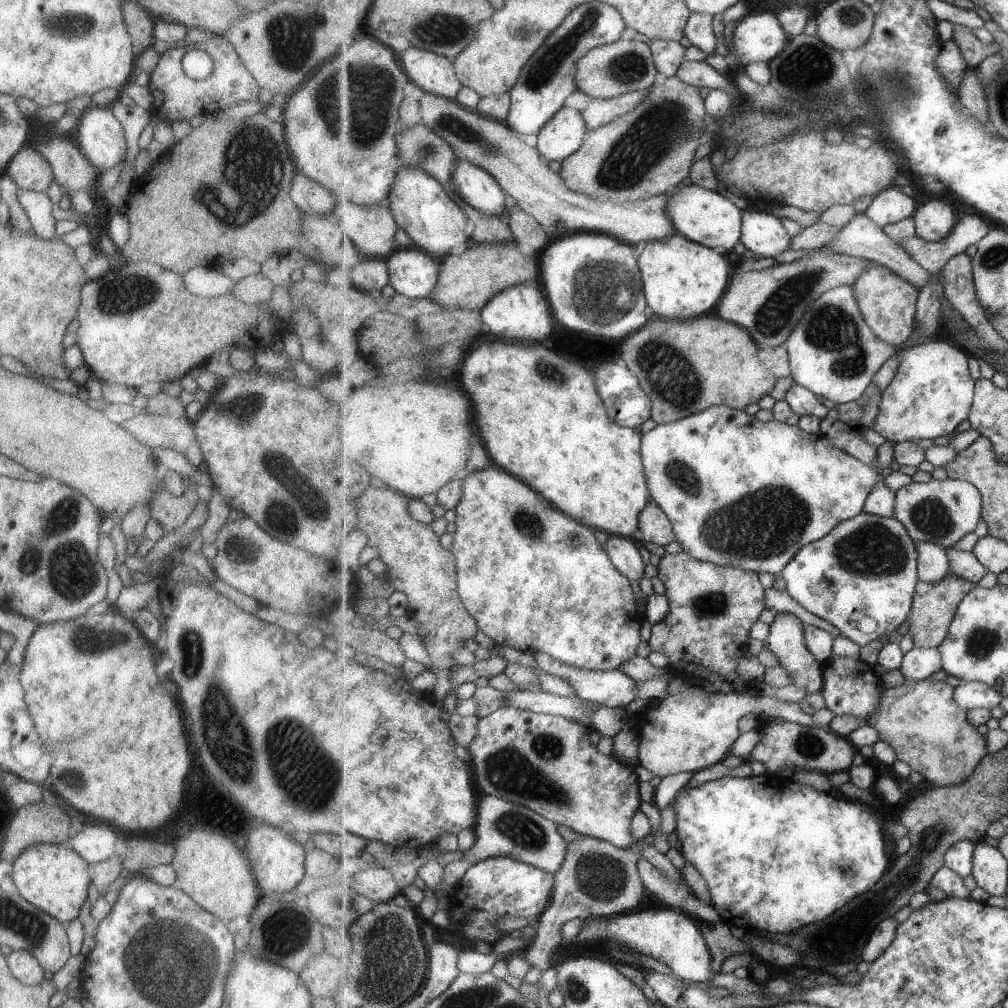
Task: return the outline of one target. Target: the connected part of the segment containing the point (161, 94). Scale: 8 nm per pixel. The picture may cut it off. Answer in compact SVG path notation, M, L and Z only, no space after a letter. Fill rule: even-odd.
M213 35L207 42L201 44L184 45L183 47L171 48L158 56L153 72L143 79L153 98L148 113L161 120L172 124L181 120L189 120L197 114L212 115L242 102L253 102L259 96L260 86L249 71L243 66L241 59L233 45L223 36ZM200 50L205 52L212 62L211 74L203 80L193 80L185 76L181 68L181 58L187 51Z

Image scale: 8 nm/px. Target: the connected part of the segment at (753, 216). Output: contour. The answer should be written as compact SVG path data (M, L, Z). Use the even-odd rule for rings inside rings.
M757 206L743 214L742 244L756 257L773 258L791 249L792 236L781 218Z

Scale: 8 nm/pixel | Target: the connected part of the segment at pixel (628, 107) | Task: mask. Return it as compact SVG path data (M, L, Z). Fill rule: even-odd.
M649 88L609 100L592 97L589 106L582 112L588 130L601 128L609 124L609 122L613 122L615 118L631 112L635 106L639 106L643 102L643 98L647 94L649 94Z

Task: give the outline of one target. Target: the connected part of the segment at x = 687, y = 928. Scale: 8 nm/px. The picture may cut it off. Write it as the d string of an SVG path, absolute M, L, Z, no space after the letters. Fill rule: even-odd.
M661 904L639 912L630 911L609 917L586 919L585 926L578 934L581 944L602 944L615 942L643 956L651 957L669 967L680 979L694 983L709 982L715 978L713 955L705 936L696 920L683 911Z

